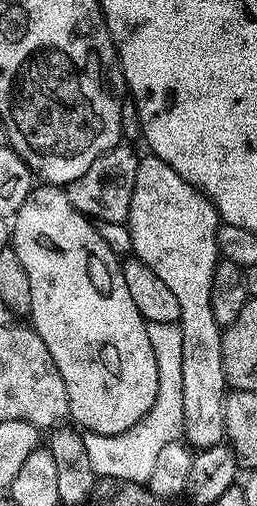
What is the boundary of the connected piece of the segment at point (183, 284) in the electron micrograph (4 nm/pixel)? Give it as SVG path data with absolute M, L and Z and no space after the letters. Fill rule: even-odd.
M145 155L138 160L137 170L135 171L135 191L131 195L131 211L129 212L129 220L127 222L130 239L133 241L132 252L143 263L147 263L147 267L151 267L151 271L155 271L155 275L159 275L159 279L163 279L163 283L167 283L167 288L175 295L175 300L179 302L179 322L183 331L183 434L184 440L188 442L194 450L210 449L219 444L219 439L225 436L225 395L227 392L227 382L225 372L223 371L223 347L221 346L222 326L215 323L215 311L211 311L211 279L213 272L219 260L217 251L217 227L219 218L217 208L207 200L204 193L200 193L191 183L187 183L179 174L167 163L163 163L163 159L152 155Z

